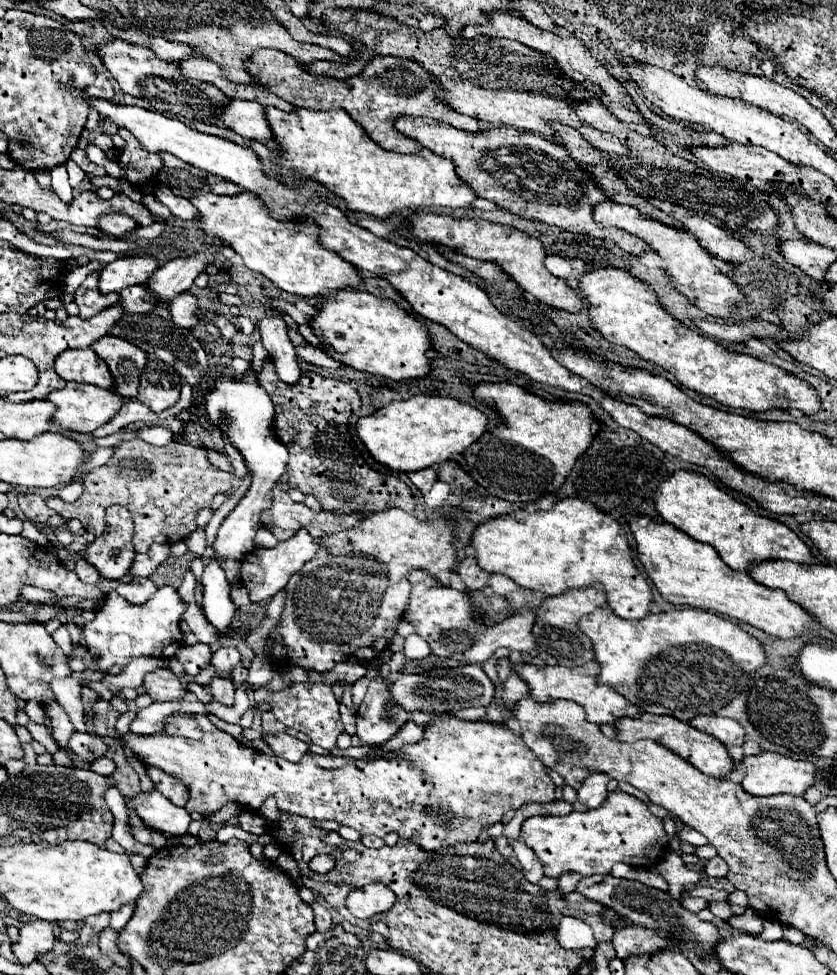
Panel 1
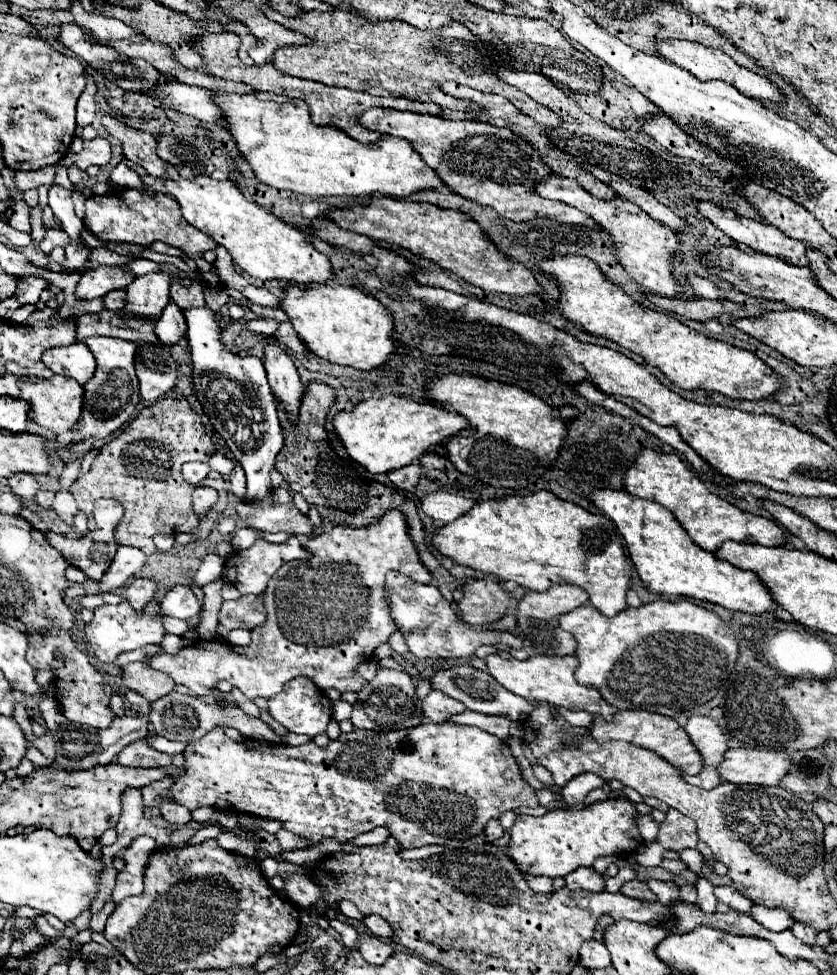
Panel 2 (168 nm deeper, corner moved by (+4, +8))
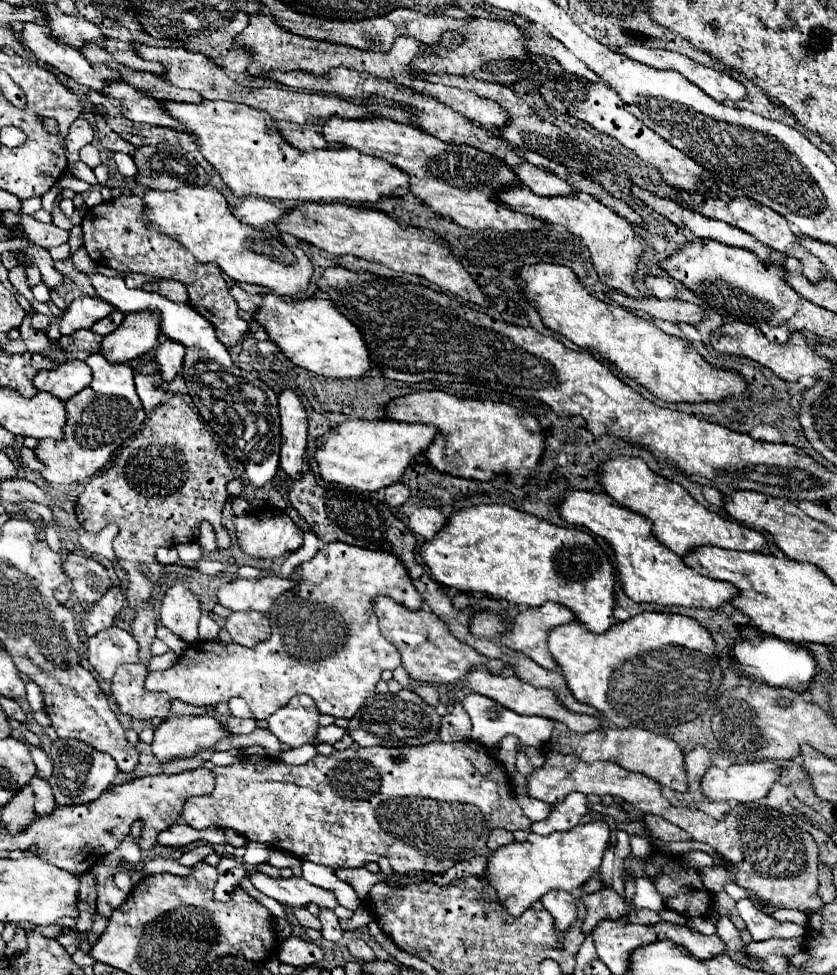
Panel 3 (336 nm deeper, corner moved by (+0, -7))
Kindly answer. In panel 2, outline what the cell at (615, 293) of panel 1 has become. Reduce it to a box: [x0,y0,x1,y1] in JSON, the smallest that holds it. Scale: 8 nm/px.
[540,255,784,401]

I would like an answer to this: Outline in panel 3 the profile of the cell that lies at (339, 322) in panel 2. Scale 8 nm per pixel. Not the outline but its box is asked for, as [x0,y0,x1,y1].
[252,294,370,378]

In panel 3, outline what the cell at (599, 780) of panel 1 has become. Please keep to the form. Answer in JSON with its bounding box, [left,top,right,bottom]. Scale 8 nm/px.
[532,794,588,836]

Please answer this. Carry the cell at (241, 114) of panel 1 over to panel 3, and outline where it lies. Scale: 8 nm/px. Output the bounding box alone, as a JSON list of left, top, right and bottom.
[102,82,180,130]

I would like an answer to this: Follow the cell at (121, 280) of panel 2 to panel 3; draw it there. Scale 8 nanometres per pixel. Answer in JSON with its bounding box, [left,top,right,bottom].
[60,296,114,336]

